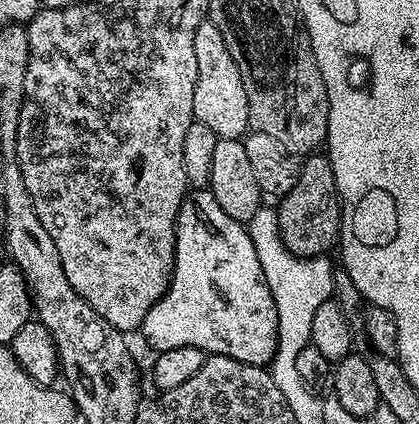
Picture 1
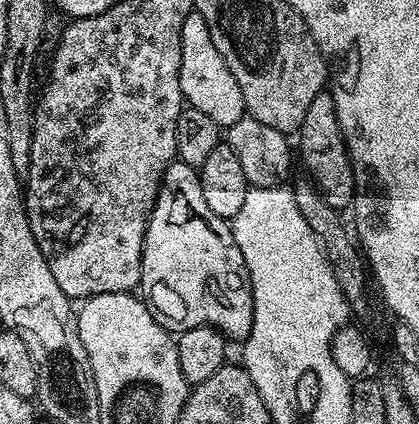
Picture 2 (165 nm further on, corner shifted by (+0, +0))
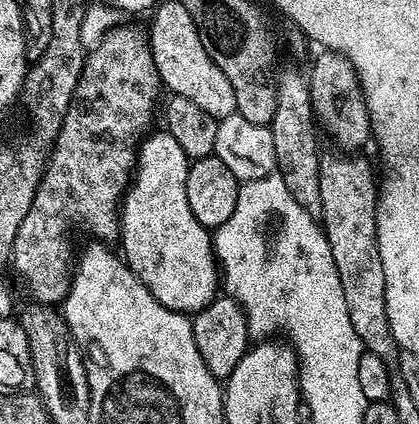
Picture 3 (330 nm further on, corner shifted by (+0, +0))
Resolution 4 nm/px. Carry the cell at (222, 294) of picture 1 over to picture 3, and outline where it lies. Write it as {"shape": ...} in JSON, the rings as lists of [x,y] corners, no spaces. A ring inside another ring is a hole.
{"shape":[[[167,130],[159,131],[145,136],[136,153],[132,183],[124,193],[120,209],[118,244],[124,247],[124,263],[142,281],[146,290],[150,290],[150,294],[154,294],[154,298],[162,302],[162,306],[175,312],[195,314],[218,295],[218,265],[216,252],[212,248],[213,233],[204,228],[198,218],[194,218],[190,202],[186,202],[186,174],[190,163],[188,156],[182,146],[178,146],[174,138],[170,138]]]}

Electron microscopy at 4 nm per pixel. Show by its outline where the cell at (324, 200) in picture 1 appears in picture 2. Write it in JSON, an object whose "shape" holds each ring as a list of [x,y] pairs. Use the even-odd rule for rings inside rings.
{"shape":[[[325,90],[310,102],[310,107],[306,110],[306,118],[302,118],[302,126],[298,133],[300,148],[298,144],[298,160],[304,163],[307,179],[315,184],[316,189],[338,210],[353,203],[357,195],[356,179],[354,178],[354,168],[352,159],[348,153],[348,147],[344,145],[344,135],[340,129],[340,123],[336,117],[336,107],[331,91]]]}

